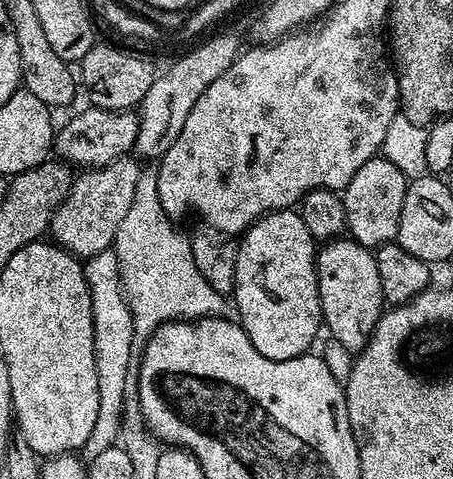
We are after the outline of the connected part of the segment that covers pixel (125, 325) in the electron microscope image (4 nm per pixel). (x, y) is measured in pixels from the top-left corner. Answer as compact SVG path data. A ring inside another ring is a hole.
M112 248L99 252L87 259L84 267L87 288L91 292L91 312L93 313L93 323L95 324L95 370L99 372L99 413L96 416L95 424L91 428L91 436L87 436L87 444L81 447L79 451L82 459L90 460L112 446L118 445L117 437L121 428L125 389L127 388L127 380L131 376L131 367L135 362L135 351L133 348L131 308L125 299L123 284L119 276L119 260L115 256L115 252Z

